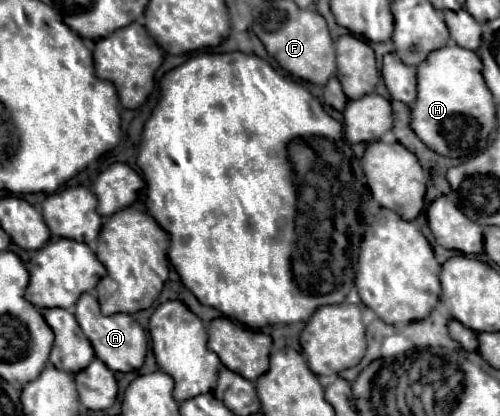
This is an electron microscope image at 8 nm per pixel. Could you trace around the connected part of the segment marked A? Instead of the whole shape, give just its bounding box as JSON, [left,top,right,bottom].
[74,294,146,372]

